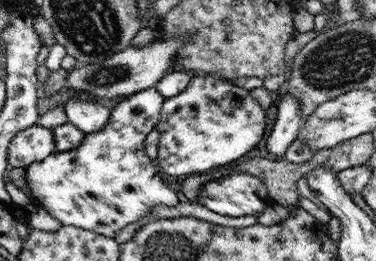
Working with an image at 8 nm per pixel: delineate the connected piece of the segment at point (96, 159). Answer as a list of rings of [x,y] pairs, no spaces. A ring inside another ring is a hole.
[[[154,87],[123,97],[110,108],[108,122],[100,130],[84,133],[78,148],[52,152],[44,160],[32,161],[24,167],[26,186],[37,204],[64,226],[75,226],[111,239],[120,228],[136,222],[153,206],[176,206],[181,199],[162,183],[157,174],[158,167],[147,158],[142,146],[146,134],[155,128],[164,99]]]

